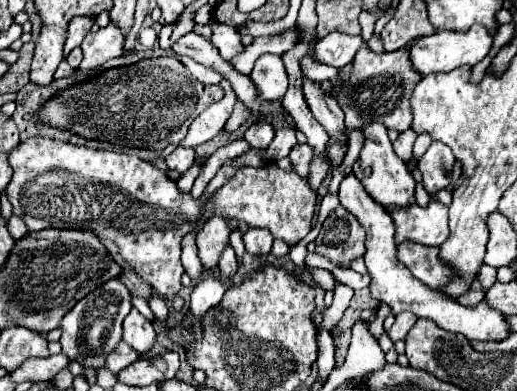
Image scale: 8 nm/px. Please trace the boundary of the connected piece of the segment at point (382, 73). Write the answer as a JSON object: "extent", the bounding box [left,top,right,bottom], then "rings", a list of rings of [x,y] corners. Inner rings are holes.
{"extent":[341,39,421,133],"rings":[[[415,39],[409,41],[409,45],[405,45],[399,51],[381,53],[381,55],[371,51],[369,45],[363,45],[359,49],[353,61],[353,79],[343,85],[343,95],[341,95],[341,109],[345,113],[345,125],[349,129],[357,129],[365,125],[365,121],[381,121],[387,129],[397,129],[399,133],[411,127],[413,113],[409,99],[413,95],[417,81],[421,81],[421,73],[411,65],[409,59],[409,49],[413,43]]]}

